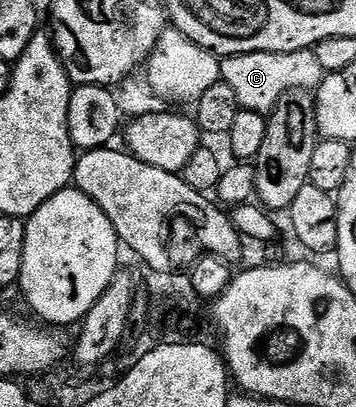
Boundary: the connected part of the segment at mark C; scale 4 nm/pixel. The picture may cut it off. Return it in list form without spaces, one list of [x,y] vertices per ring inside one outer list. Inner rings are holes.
[[[315,51],[253,52],[250,55],[229,56],[222,60],[221,81],[232,87],[241,109],[268,114],[273,111],[284,93],[314,90],[322,83],[322,70]]]

